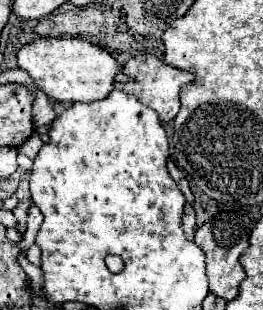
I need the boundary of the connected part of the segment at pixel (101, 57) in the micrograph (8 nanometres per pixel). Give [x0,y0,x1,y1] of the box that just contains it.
[18,38,124,102]

